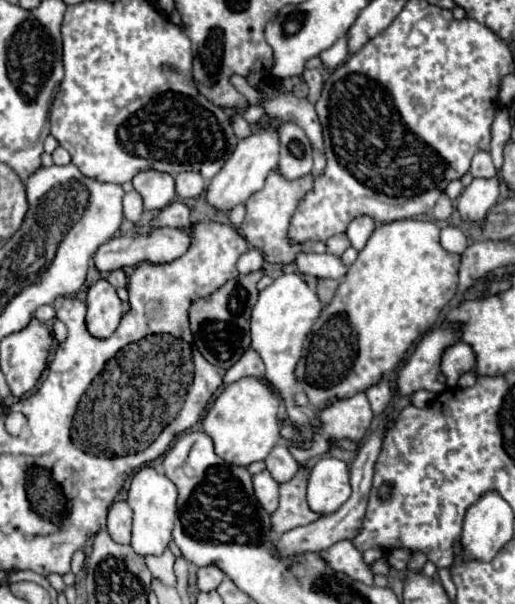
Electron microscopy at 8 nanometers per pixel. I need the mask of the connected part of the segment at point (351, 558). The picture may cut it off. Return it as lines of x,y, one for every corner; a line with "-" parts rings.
351,540
335,542
331,548
319,552
319,556
335,572
343,572
349,578
359,580
359,582
363,582
367,586
373,584
373,574
369,572
369,566
363,562
361,552
351,544

